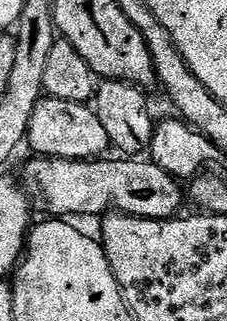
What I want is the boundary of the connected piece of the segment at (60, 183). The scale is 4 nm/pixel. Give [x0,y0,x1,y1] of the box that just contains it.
[22,155,186,221]

